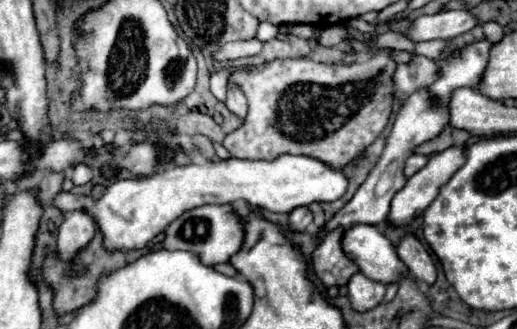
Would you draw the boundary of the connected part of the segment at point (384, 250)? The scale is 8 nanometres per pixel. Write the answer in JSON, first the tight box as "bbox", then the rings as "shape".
{"bbox":[342,225,406,285],"shape":[[[352,225],[342,239],[342,249],[358,265],[360,273],[384,285],[400,281],[406,273],[394,245],[376,225]]]}

